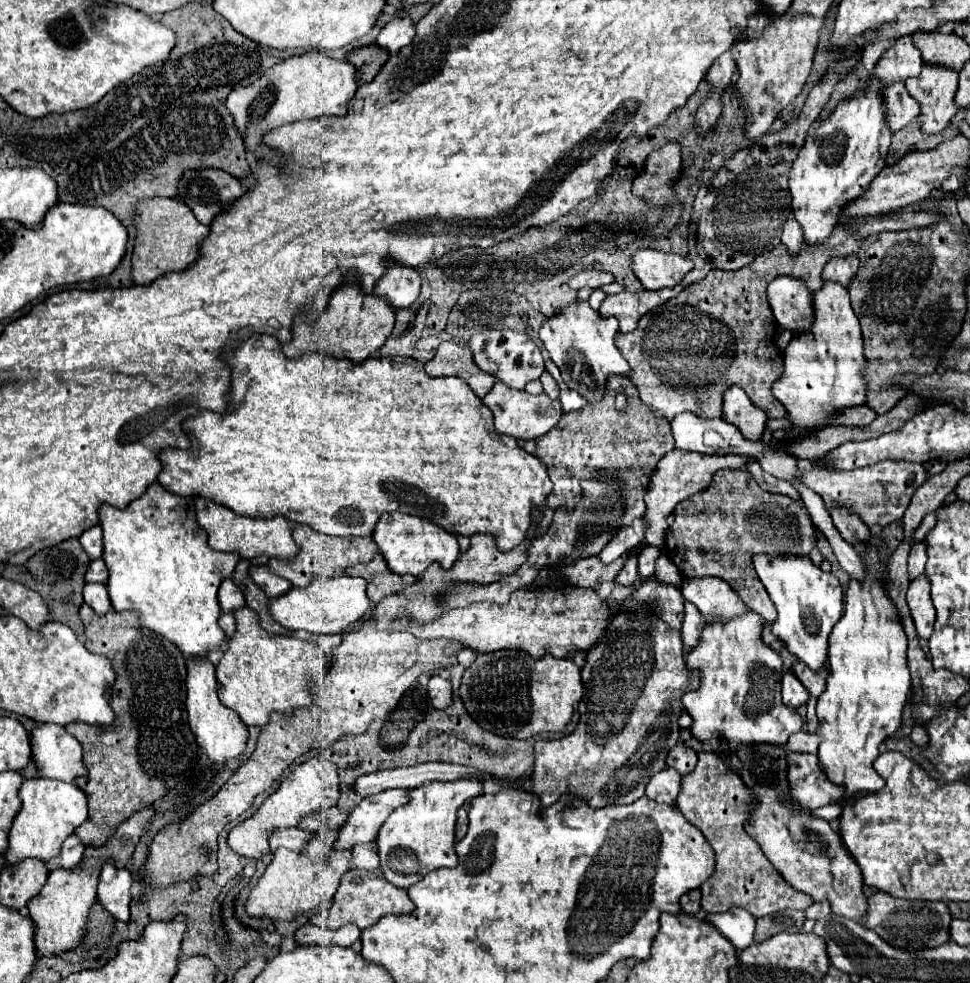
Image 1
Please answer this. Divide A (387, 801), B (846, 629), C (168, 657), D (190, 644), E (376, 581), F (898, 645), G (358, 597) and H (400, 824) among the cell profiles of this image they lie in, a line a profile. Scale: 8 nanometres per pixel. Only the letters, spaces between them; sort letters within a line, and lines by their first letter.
A
B F
C
D
E
G
H

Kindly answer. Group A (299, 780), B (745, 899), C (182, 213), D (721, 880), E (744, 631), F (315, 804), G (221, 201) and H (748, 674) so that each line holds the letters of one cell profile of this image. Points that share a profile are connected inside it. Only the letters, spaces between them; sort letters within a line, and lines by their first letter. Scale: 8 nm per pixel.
A F
B D
C
E H
G

